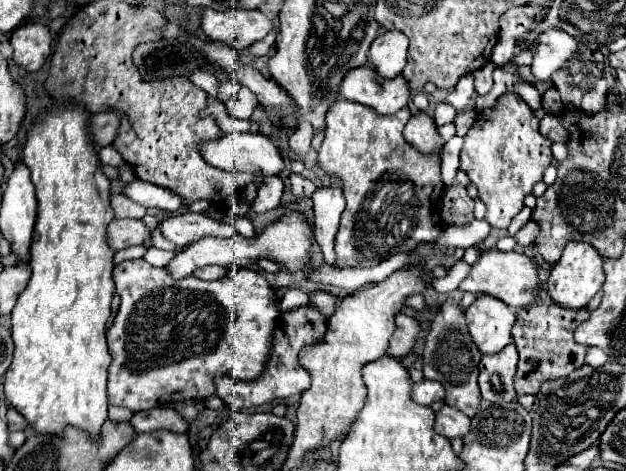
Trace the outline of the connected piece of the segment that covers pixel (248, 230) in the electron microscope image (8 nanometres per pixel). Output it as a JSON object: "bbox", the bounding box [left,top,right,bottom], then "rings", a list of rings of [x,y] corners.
{"bbox":[232,216,254,236],"rings":[[[238,216],[232,220],[232,226],[236,228],[238,234],[244,234],[244,236],[252,236],[254,234],[254,226],[252,226],[252,220],[246,218],[246,216]]]}

